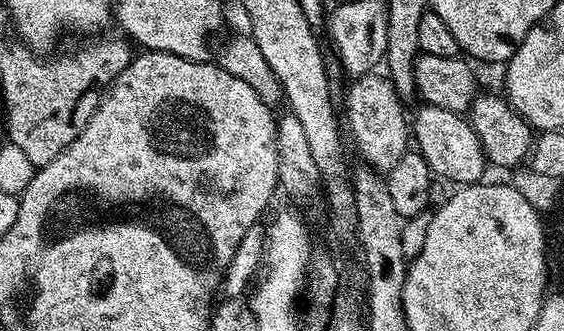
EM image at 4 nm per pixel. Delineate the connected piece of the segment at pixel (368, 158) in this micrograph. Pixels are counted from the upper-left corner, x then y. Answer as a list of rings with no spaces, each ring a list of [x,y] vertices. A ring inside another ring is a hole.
[[[373,71],[366,77],[357,77],[351,82],[352,86],[348,89],[348,98],[344,101],[344,111],[342,107],[342,117],[348,120],[346,123],[346,133],[352,136],[352,145],[360,152],[360,157],[365,166],[371,167],[377,171],[386,171],[390,167],[394,167],[394,163],[398,163],[398,159],[402,159],[404,153],[410,149],[410,121],[406,116],[404,118],[405,102],[394,91],[392,82],[387,76],[381,75],[379,72]]]

